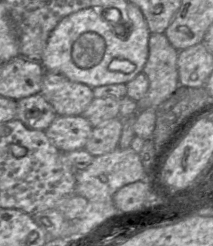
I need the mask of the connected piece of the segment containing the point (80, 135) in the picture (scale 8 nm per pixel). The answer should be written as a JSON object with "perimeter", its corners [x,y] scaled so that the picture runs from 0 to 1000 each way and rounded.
{"perimeter":[[[385,467],[268,472],[211,545],[291,622],[394,606],[437,516]]]}

